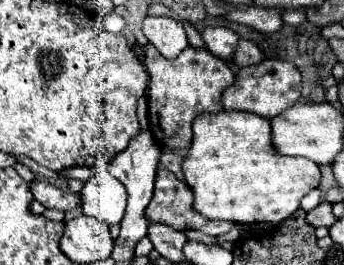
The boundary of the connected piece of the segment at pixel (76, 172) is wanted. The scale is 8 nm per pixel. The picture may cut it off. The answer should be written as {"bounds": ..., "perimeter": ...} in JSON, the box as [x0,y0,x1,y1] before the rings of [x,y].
{"bounds":[59,167,93,183],"perimeter":[[[69,167],[69,169],[65,169],[65,171],[61,171],[59,173],[63,179],[79,179],[79,181],[83,181],[85,183],[85,179],[89,179],[91,175],[93,175],[93,171],[89,169],[89,167]]]}

